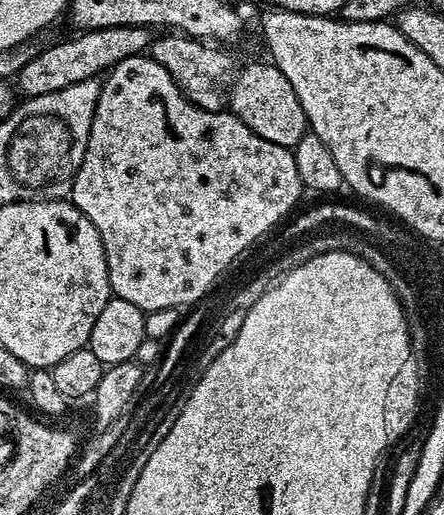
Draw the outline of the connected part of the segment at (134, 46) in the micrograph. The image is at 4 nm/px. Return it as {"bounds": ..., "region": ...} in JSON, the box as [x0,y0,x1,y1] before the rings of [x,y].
{"bounds":[17,24,152,98],"region":[[[140,24],[79,31],[74,34],[78,36],[72,37],[71,40],[62,40],[51,48],[43,47],[39,50],[36,58],[32,58],[32,62],[28,62],[28,66],[18,72],[17,91],[26,98],[43,96],[56,90],[64,90],[68,86],[76,86],[76,82],[101,77],[120,62],[124,62],[124,58],[145,53],[152,43],[150,32],[149,27]]]}

